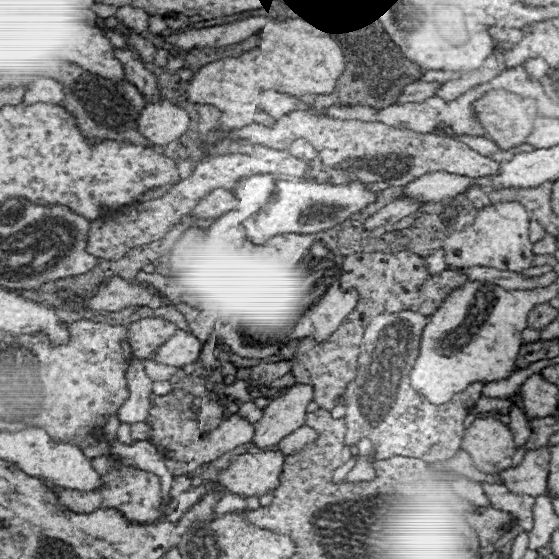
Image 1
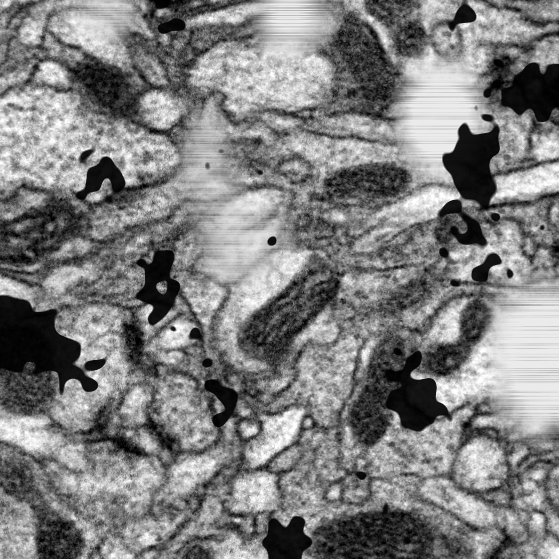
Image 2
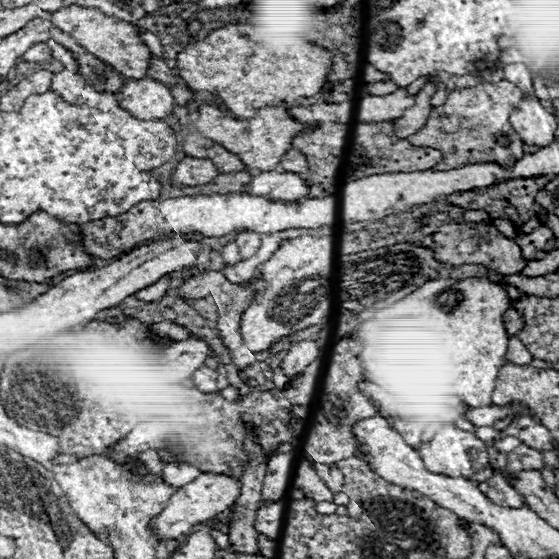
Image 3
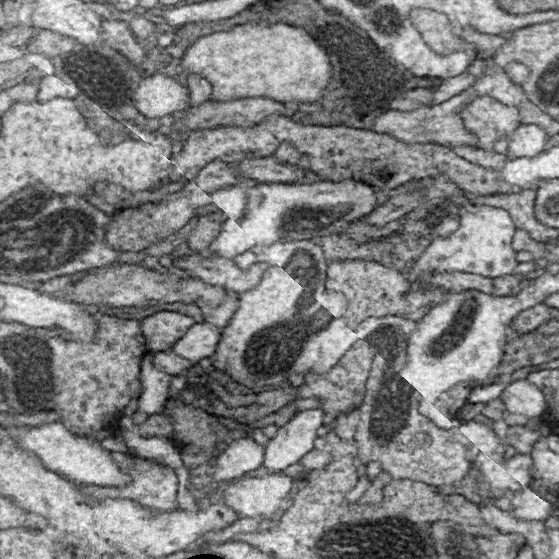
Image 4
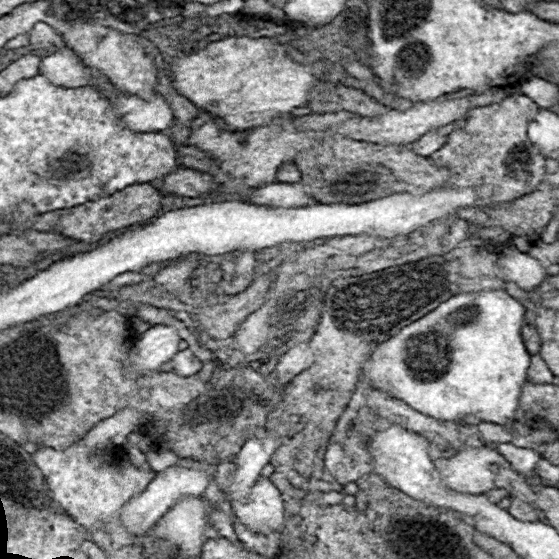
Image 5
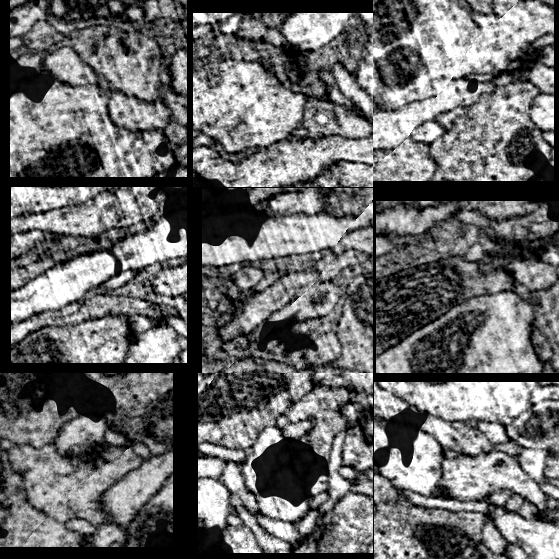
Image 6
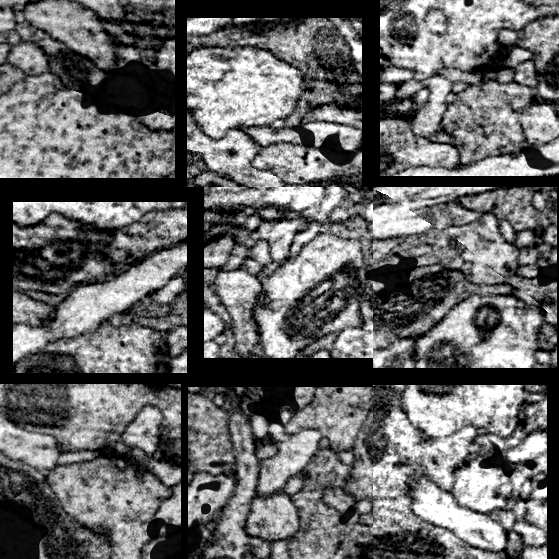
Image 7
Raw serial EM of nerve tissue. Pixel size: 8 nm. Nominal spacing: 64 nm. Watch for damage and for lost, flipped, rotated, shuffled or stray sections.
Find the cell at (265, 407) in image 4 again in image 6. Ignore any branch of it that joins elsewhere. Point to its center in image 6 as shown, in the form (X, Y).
(326, 349)

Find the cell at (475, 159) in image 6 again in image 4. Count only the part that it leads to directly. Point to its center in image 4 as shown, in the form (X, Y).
(490, 120)

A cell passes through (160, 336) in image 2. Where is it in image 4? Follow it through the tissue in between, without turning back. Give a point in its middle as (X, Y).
(200, 344)

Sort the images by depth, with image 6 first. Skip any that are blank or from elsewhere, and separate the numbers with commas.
6, 5, 3, 7, 2, 1, 4

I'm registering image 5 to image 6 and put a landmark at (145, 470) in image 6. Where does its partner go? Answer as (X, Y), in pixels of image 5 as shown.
(150, 492)

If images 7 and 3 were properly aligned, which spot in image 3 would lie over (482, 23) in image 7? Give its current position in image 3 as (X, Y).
(470, 25)

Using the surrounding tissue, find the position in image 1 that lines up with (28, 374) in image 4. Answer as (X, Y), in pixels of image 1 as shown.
(12, 380)

